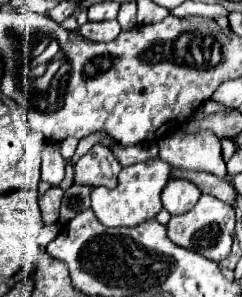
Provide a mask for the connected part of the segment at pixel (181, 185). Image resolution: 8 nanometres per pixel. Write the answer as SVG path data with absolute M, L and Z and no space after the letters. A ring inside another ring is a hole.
M172 178L162 190L162 204L170 214L184 214L194 208L200 198L196 184L184 178Z

